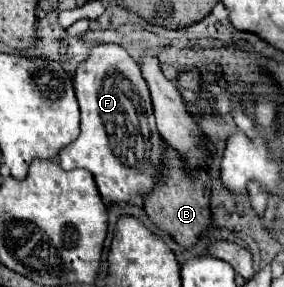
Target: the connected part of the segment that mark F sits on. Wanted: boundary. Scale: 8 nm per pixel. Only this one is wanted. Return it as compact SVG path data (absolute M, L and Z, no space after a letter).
M103 43L91 47L91 53L85 61L77 65L75 71L75 95L81 107L81 133L71 143L59 151L59 163L63 169L83 167L93 173L93 179L99 187L99 193L111 203L127 203L131 195L141 197L155 183L155 175L161 167L161 135L155 127L153 107L147 83L141 77L137 61L115 43Z

